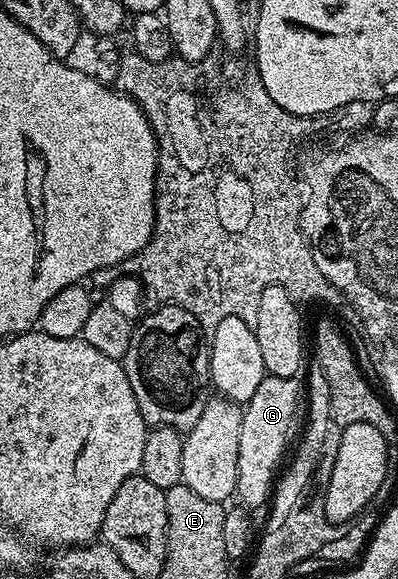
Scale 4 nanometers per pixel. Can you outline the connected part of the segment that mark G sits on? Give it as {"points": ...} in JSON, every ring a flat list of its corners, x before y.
{"points":[[267,375,263,383,259,383,255,395,244,402,239,427,239,471,235,497,250,510,259,508,261,504,264,506,270,500,279,470,298,436,299,414,303,409,303,385,299,382,297,377]]}

